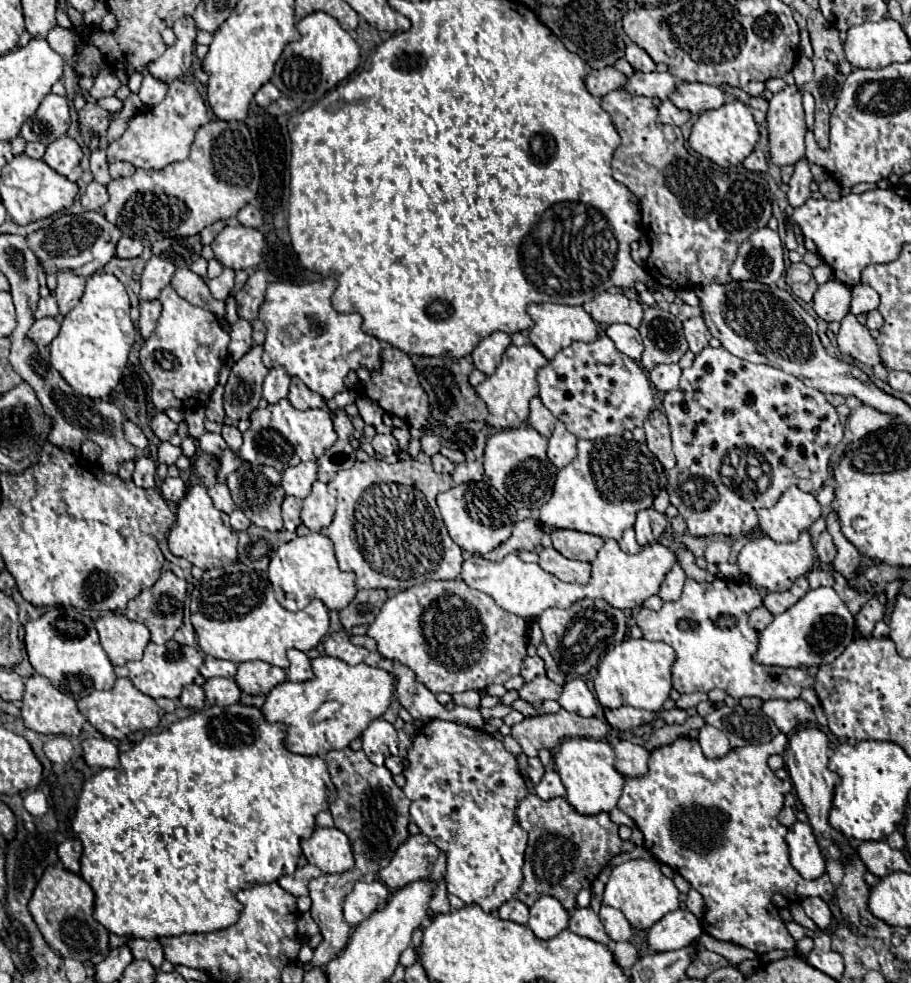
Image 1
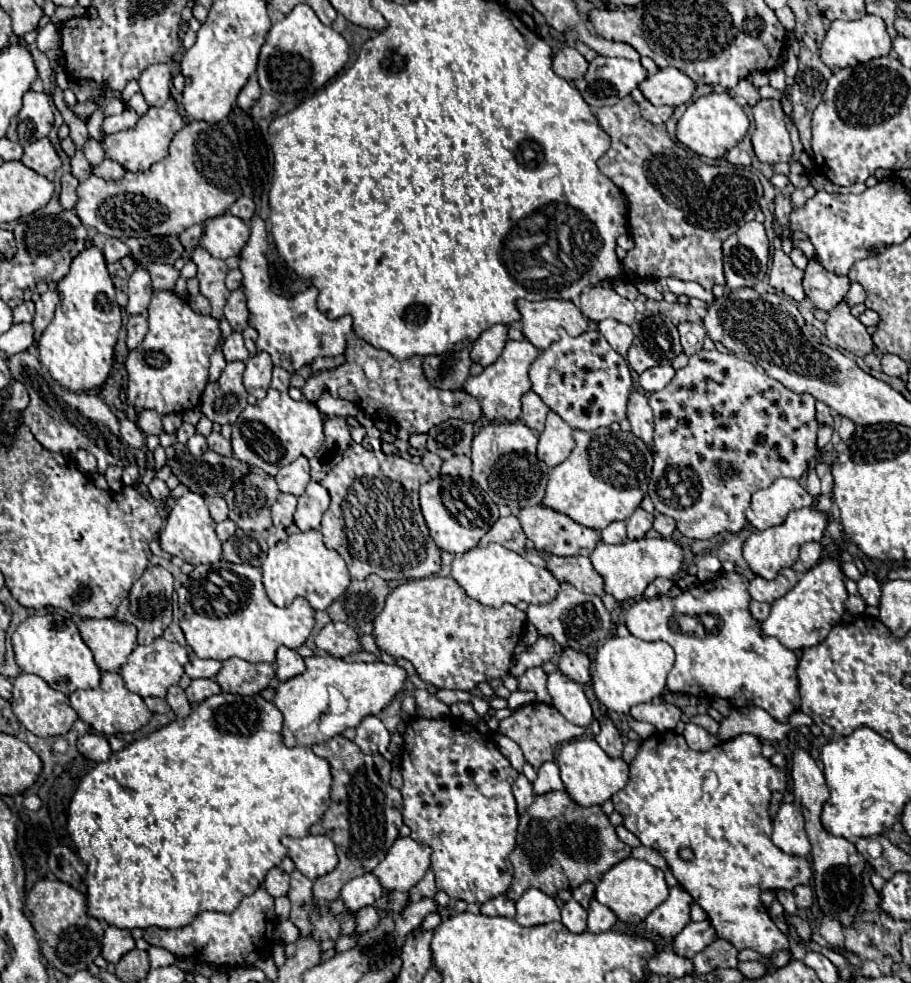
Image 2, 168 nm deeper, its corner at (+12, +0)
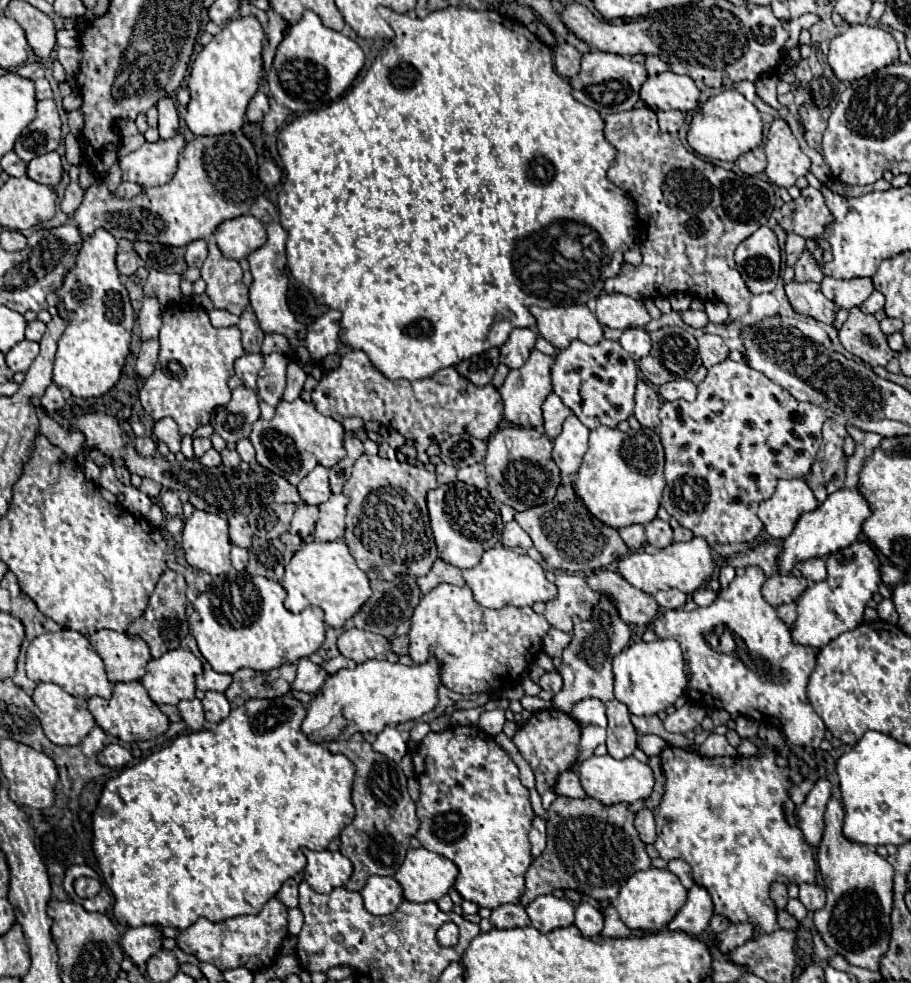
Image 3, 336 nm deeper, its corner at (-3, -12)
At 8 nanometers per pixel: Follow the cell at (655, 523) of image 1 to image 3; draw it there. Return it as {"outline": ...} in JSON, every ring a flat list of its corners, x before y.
{"outline":[[659,518,645,524,645,534,647,534,647,542,655,548,665,548,673,542,673,530,669,522,663,522]]}

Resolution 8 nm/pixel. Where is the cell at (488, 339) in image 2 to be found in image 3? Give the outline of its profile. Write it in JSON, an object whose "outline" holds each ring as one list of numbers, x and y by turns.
{"outline":[[515,328,509,336,509,340,501,346,501,362,509,368,523,366,527,356,533,350,537,338,539,338,539,332,535,332,535,330]]}

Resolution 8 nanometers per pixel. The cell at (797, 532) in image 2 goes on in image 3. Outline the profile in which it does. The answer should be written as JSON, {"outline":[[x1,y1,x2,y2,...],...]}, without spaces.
{"outline":[[859,486,841,488,841,490,833,492,813,512,805,512,799,516,793,532,783,540,783,550,779,554,781,570,789,574,797,562,817,558,817,556,827,556,827,554,847,548,849,544,853,544,859,538,861,526,869,516,871,516,869,504,867,504,865,496,859,492]]}

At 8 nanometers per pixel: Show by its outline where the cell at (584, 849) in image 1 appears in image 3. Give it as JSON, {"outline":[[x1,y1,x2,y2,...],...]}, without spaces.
{"outline":[[557,796,549,808,547,820,547,848,535,858,525,874,525,894,521,904,527,906,541,894,551,894,555,888,571,888,587,894,609,906,615,902,619,888,639,870,651,866,651,858,645,852,645,844,635,830,635,812,629,804,607,806,595,798,573,800]]}

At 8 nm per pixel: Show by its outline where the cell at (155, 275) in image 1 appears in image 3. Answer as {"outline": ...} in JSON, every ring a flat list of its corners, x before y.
{"outline":[[145,298,137,320,141,326,141,340,143,342,157,338,159,328,161,328,161,304,155,298]]}

